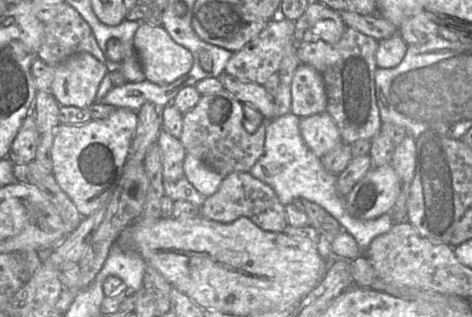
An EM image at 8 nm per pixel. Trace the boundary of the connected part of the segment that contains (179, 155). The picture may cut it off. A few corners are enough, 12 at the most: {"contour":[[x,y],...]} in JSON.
{"contour":[[162,129],[156,145],[164,181],[182,179],[183,144]]}

